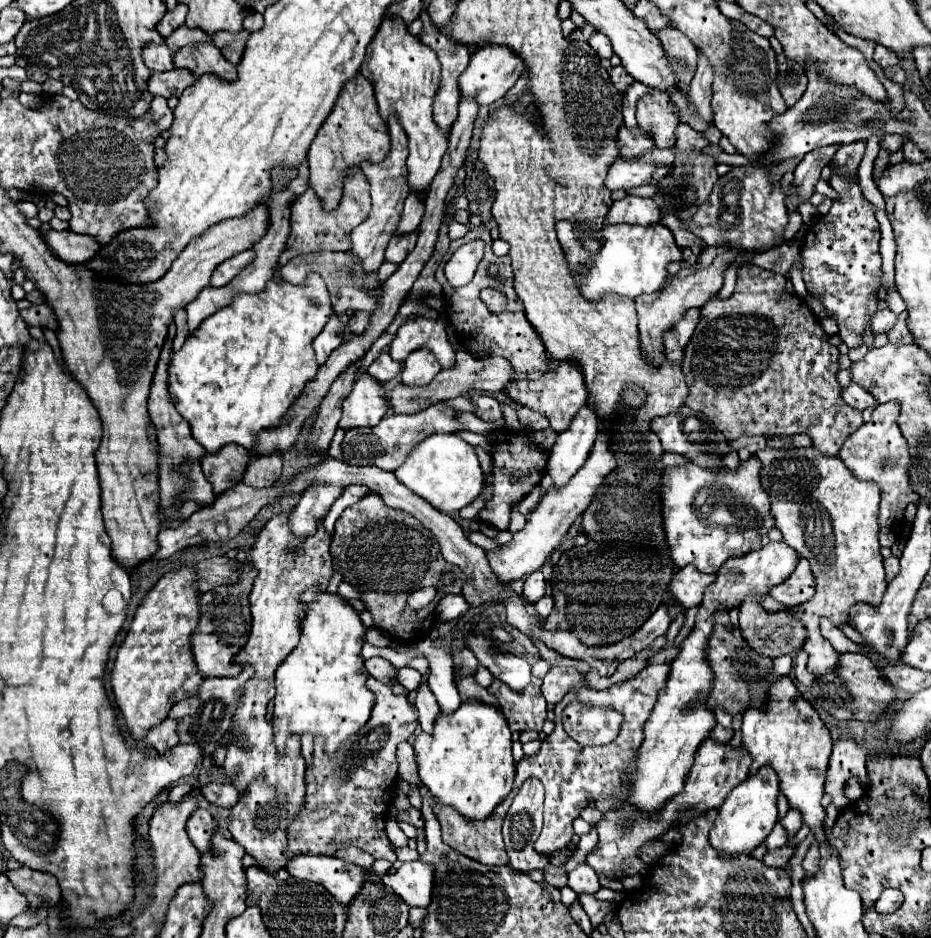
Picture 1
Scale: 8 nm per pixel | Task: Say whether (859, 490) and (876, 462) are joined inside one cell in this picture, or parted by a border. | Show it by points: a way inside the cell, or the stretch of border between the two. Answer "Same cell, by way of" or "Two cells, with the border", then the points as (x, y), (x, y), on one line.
Two cells, with the border (839, 456), (846, 463), (847, 468), (859, 480), (875, 481), (875, 484), (878, 484), (882, 490), (878, 517), (880, 524), (879, 544), (881, 546)

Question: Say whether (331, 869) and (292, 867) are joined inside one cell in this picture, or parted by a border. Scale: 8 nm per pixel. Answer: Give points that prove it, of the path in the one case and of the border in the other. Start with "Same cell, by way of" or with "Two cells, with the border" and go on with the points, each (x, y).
Same cell, by way of (318, 864)

